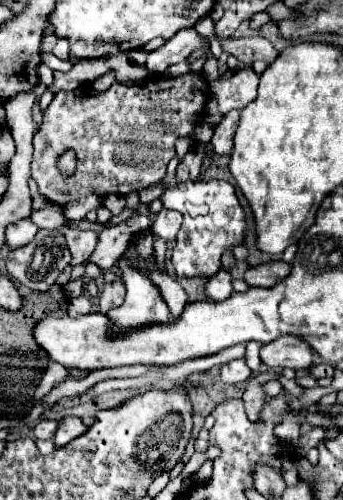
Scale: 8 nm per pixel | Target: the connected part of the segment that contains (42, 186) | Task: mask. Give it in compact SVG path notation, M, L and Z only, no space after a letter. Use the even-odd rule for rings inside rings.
M183 74L177 78L151 78L141 86L123 86L111 84L107 92L95 92L89 86L81 88L79 92L57 92L51 106L45 110L43 124L33 138L33 162L31 162L31 176L35 178L39 192L45 194L53 204L65 206L71 200L79 200L83 196L95 194L99 198L107 194L121 194L127 196L129 192L143 190L155 182L159 182L165 172L169 160L175 156L175 140L179 136L189 136L193 132L195 120L199 112L205 108L205 80L201 74ZM73 150L77 156L75 172L71 174L71 184L57 168L57 158L65 152Z

